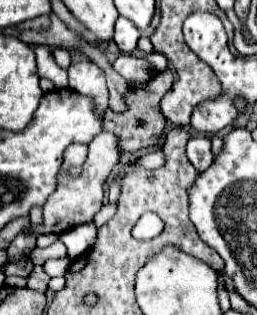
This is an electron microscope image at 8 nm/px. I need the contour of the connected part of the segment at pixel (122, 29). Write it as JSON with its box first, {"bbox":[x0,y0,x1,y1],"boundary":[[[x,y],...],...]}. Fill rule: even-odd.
{"bbox":[113,16,139,52],"boundary":[[[119,16],[115,22],[115,34],[113,34],[113,42],[117,44],[117,48],[121,52],[133,52],[137,48],[137,40],[139,40],[137,26],[131,20]]]}

